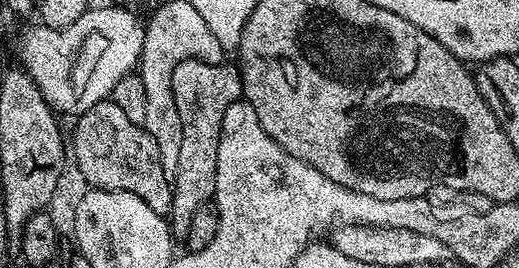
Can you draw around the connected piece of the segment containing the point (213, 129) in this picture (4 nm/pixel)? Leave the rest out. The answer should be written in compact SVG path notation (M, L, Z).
M188 58L175 64L175 72L171 72L171 92L183 127L183 141L179 148L179 168L175 168L175 176L171 179L173 199L167 221L172 237L183 240L191 229L195 208L203 208L203 204L213 202L223 112L227 112L231 104L242 101L241 72L236 65L216 66Z

